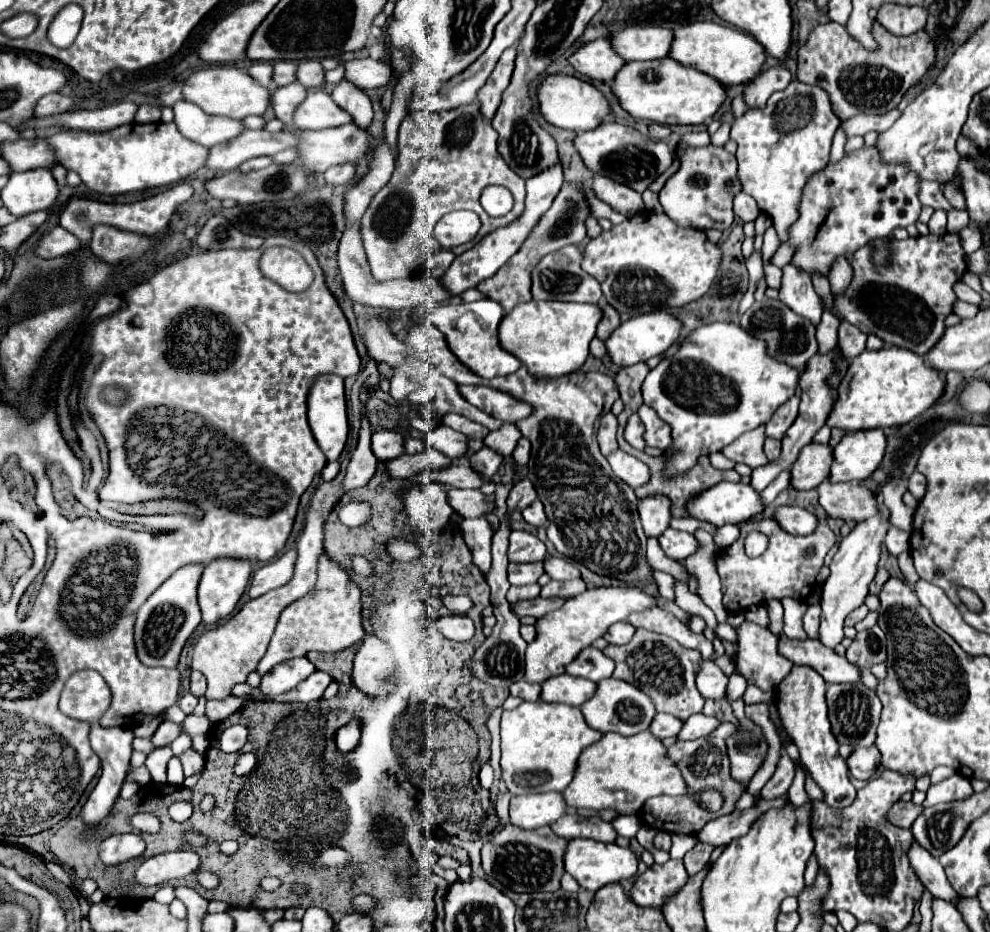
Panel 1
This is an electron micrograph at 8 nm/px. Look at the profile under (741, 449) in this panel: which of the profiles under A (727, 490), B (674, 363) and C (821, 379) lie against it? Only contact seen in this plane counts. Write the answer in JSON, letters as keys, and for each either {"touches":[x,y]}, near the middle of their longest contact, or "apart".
{"A":"apart","B":{"touches":[740,436]},"C":{"touches":[761,465]}}

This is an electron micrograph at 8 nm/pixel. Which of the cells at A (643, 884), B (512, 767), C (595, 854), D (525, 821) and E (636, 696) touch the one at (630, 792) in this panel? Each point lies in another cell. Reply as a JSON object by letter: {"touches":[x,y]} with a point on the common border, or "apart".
{"A":"apart","B":{"touches":[578,760]},"C":"apart","D":{"touches":[564,798]},"E":{"touches":[625,735]}}

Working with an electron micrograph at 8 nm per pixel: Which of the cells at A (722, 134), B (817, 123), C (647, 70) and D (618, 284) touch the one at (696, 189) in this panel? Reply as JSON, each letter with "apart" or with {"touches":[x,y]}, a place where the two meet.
{"A":{"touches":[717,146]},"B":{"touches":[737,171]},"C":"apart","D":{"touches":[680,224]}}

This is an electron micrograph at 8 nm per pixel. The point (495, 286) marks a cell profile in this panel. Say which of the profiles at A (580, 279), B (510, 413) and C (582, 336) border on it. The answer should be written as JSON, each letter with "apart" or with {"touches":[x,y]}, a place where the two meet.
{"A":{"touches":[541,259]},"B":"apart","C":{"touches":[517,305]}}

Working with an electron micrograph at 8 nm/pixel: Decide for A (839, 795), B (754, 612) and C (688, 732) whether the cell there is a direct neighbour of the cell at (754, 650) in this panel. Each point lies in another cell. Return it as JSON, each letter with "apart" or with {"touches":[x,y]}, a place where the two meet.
{"A":{"touches":[782,678]},"B":{"touches":[755,623]},"C":"apart"}

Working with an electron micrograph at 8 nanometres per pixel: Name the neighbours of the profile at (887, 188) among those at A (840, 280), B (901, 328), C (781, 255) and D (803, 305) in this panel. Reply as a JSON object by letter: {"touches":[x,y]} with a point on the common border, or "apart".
{"A":{"touches":[834,260]},"B":{"touches":[857,249]},"C":{"touches":[795,249]},"D":{"touches":[800,268]}}

